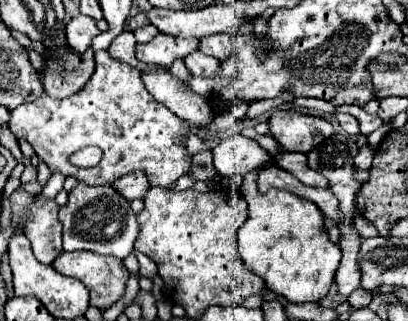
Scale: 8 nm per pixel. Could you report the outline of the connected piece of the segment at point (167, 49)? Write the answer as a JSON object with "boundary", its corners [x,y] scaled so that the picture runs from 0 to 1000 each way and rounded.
{"boundary":[[[385,106],[370,131],[336,137],[331,174],[346,193],[375,193],[414,212],[429,187],[449,187],[478,156],[488,156],[483,118],[419,118],[409,106]]]}

